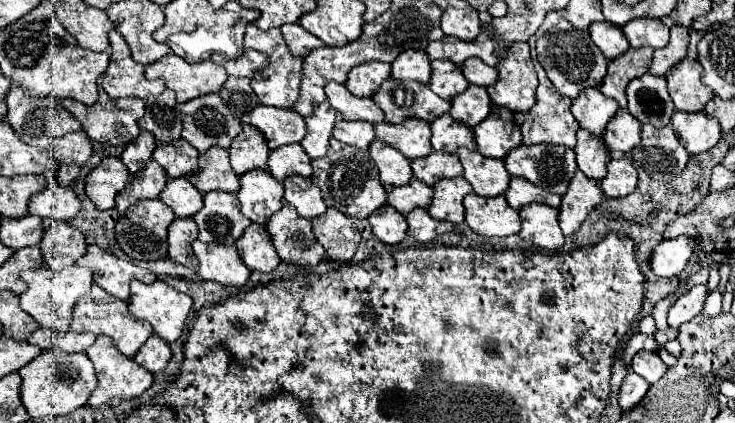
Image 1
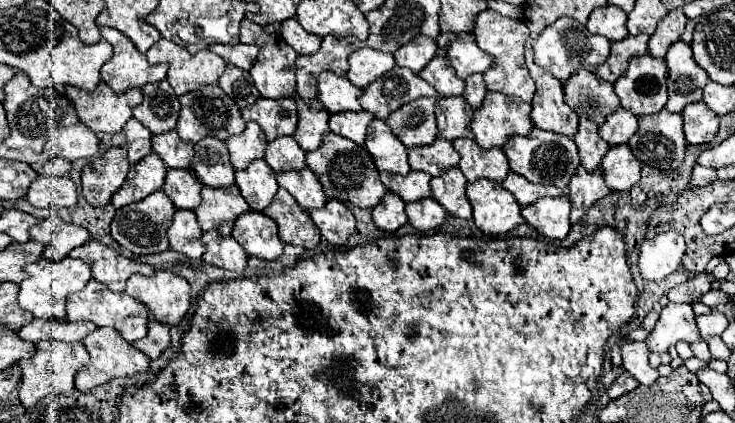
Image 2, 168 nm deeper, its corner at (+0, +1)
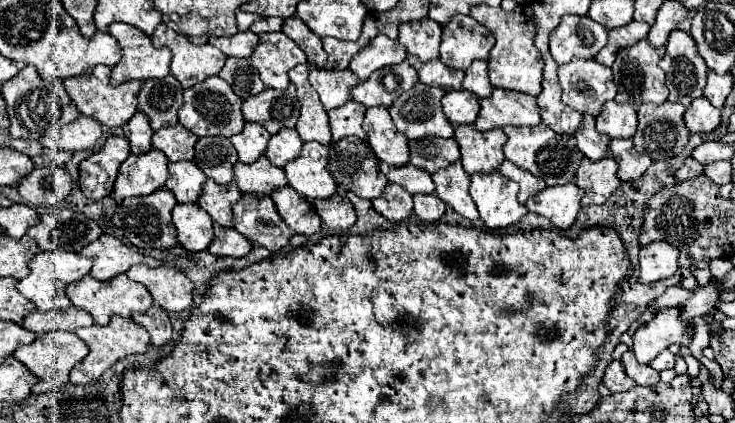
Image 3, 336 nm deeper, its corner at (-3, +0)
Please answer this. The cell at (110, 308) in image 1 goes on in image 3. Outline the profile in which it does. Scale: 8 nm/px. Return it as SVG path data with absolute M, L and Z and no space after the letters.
M126 274L114 276L114 278L104 280L104 282L94 280L92 276L84 276L82 280L70 282L70 286L66 288L66 292L68 292L70 302L72 302L74 306L84 308L84 310L94 318L96 324L106 324L106 322L110 322L110 316L112 316L112 314L120 314L120 316L124 316L124 318L130 318L130 312L134 312L134 310L142 312L142 310L148 310L148 308L152 306L150 292L148 292L144 286L140 286L138 282L130 280Z

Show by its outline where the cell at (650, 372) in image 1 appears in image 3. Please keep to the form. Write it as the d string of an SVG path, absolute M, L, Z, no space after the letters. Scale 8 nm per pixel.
M632 350L624 352L624 356L622 356L620 362L622 362L622 366L624 366L626 376L632 378L632 380L634 380L636 384L640 384L640 386L652 386L652 384L656 384L656 382L660 380L660 376L658 376L658 372L656 372L654 368L638 364L638 360L634 358L634 352L632 352Z

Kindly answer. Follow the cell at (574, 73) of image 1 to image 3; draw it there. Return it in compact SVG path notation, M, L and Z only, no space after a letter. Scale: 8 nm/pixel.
M566 16L550 36L550 52L558 64L572 58L594 58L606 46L608 30L588 16Z

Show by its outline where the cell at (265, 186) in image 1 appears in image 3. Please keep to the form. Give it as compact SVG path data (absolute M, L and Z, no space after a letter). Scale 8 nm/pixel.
M266 156L258 158L254 164L238 162L234 166L234 180L242 192L252 192L258 196L272 194L272 190L288 184L282 168L272 166Z

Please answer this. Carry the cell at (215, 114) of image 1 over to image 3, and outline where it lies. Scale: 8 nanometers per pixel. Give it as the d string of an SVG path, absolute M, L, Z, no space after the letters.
M210 76L204 82L186 88L184 90L184 104L178 110L180 124L194 132L196 136L234 136L240 134L244 128L244 118L240 110L242 100L234 94L234 90L220 78L220 76Z

